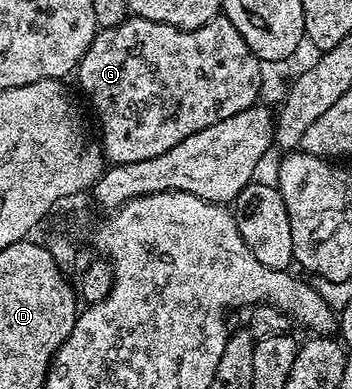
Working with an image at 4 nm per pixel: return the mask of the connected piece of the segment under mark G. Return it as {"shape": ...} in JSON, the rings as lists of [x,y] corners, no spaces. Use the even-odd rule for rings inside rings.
{"shape":[[[128,16],[116,27],[100,29],[96,33],[93,44],[89,44],[85,56],[79,61],[77,79],[79,78],[79,86],[83,89],[84,96],[91,101],[91,106],[99,117],[99,130],[103,133],[101,145],[104,159],[108,163],[120,166],[133,164],[137,160],[153,160],[153,156],[161,156],[161,152],[169,152],[169,148],[181,144],[185,136],[193,136],[193,132],[201,132],[201,128],[209,128],[209,124],[217,124],[217,120],[229,120],[229,116],[237,116],[237,112],[245,112],[245,108],[256,105],[260,101],[259,85],[263,82],[262,68],[264,69],[260,58],[249,48],[249,44],[245,44],[241,32],[237,32],[237,28],[233,28],[229,19],[222,16],[216,16],[214,20],[199,26],[196,30],[178,30],[169,24]]]}

